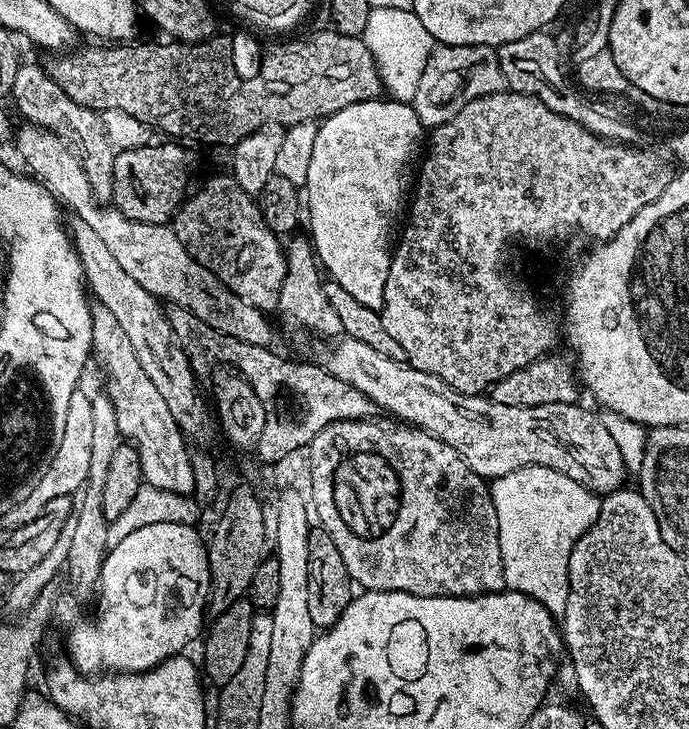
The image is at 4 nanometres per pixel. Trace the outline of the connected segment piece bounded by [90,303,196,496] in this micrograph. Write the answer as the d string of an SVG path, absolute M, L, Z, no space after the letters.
M93 303L90 309L92 356L100 363L100 368L108 379L103 391L114 406L121 437L138 450L144 483L157 487L158 490L172 491L176 495L189 495L196 488L196 469L192 456L188 453L189 445L184 433L174 422L174 416L167 409L162 394L158 394L158 386L154 386L150 378L146 378L146 370L142 370L142 362L138 362L138 354L134 354L134 346L130 346L130 338L126 338L126 330L118 326L114 314L110 314L110 310L102 304Z

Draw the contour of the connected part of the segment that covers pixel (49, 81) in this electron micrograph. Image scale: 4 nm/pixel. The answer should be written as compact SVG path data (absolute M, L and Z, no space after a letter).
M28 62L21 63L18 74L14 74L11 99L16 100L16 108L27 123L37 124L67 142L72 153L82 162L82 170L86 170L86 179L90 182L90 190L94 190L96 201L107 205L112 198L117 151L106 138L101 113L74 102L74 98L70 98L70 94L66 94L66 90L62 90L62 86L58 86L41 65L39 68Z

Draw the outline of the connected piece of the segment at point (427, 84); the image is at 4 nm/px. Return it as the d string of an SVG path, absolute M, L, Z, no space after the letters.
M436 44L430 58L426 58L426 70L422 70L422 78L418 82L418 91L411 100L412 109L418 114L425 129L431 130L442 126L442 122L450 122L466 102L474 102L474 98L489 96L505 87L502 66L498 66L496 48L491 44L475 44L474 46L450 46Z

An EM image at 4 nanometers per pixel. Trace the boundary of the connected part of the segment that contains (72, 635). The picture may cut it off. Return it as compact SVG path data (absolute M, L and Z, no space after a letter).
M159 522L134 530L134 534L115 541L109 547L98 585L100 605L96 608L96 624L80 620L68 632L68 652L80 671L77 673L100 674L103 668L108 674L145 672L171 656L181 655L184 647L196 635L201 635L212 579L205 541L200 541L195 531L197 529L191 524Z

